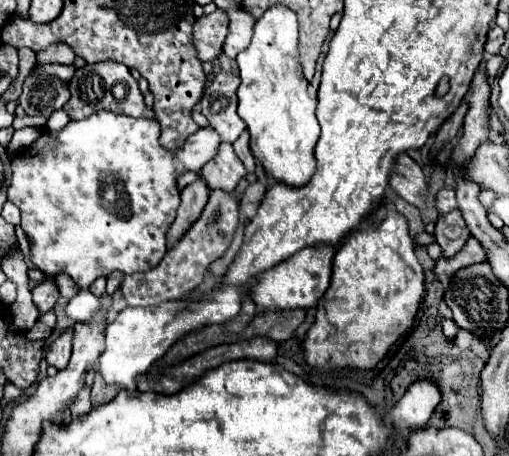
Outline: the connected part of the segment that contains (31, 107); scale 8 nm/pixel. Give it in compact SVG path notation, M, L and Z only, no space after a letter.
M30 73L22 85L18 103L28 115L50 117L52 111L62 109L68 97L70 91L66 81L48 73Z

